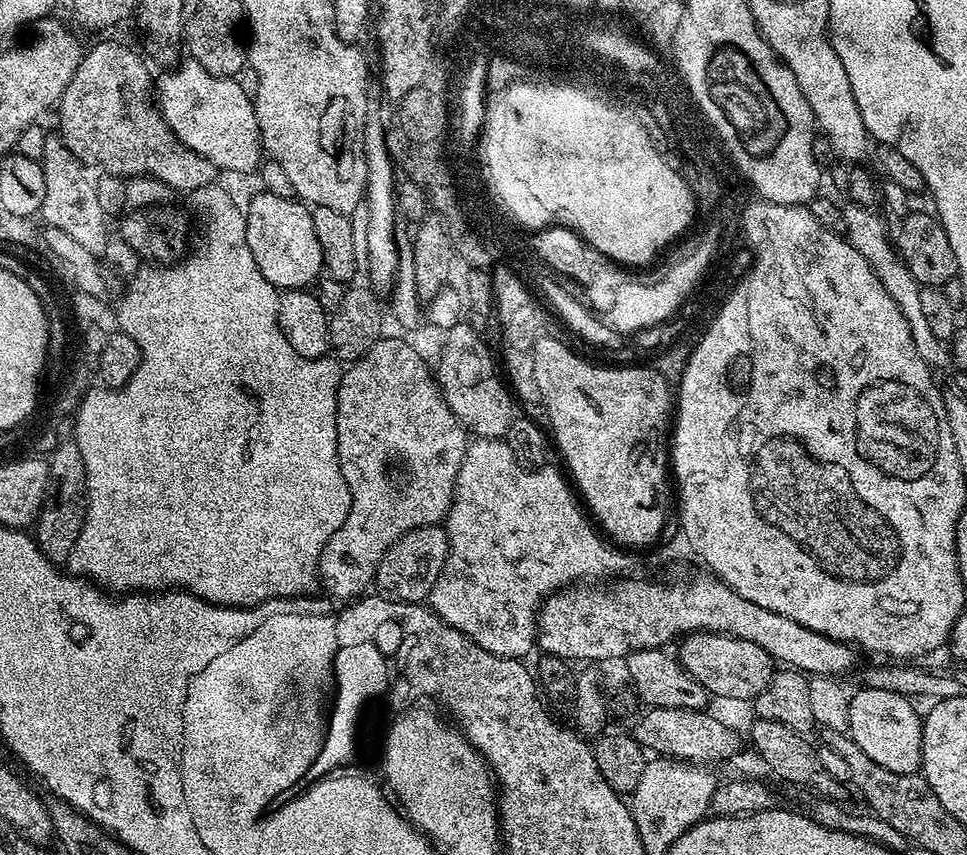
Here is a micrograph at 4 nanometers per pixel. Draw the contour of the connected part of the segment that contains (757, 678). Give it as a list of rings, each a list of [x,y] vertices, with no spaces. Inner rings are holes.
[[[689,632],[687,636],[679,641],[678,659],[686,671],[694,678],[698,678],[698,682],[713,697],[721,696],[724,700],[748,700],[755,701],[758,694],[762,694],[762,690],[766,690],[766,686],[772,680],[774,671],[774,661],[770,654],[766,654],[766,650],[762,650],[762,646],[754,646],[754,642],[743,640],[737,636],[725,636],[722,632]]]

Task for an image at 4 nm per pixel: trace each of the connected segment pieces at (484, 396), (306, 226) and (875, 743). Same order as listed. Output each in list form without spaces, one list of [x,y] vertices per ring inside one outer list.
[[[466,322],[447,329],[444,349],[440,352],[440,365],[435,365],[434,375],[444,395],[446,406],[459,418],[473,437],[494,440],[507,437],[514,419],[514,396],[502,379],[498,360],[492,357],[493,349],[474,334]]]
[[[257,191],[258,194],[249,202],[244,212],[246,222],[246,242],[250,246],[250,254],[254,254],[254,262],[258,262],[258,270],[262,270],[266,282],[270,282],[277,290],[286,288],[307,289],[316,280],[316,275],[324,272],[324,255],[322,246],[318,246],[318,233],[314,231],[312,208],[296,198],[278,198],[273,192]]]
[[[857,687],[857,692],[853,691],[850,696],[850,722],[847,726],[847,733],[852,737],[854,742],[858,742],[858,746],[862,750],[862,754],[866,754],[866,758],[874,758],[874,762],[878,762],[878,766],[886,766],[886,770],[894,770],[894,774],[917,774],[921,771],[924,759],[922,758],[922,738],[924,737],[924,725],[922,723],[921,713],[916,713],[916,708],[911,699],[906,696],[899,696],[890,690],[878,690],[877,688]]]

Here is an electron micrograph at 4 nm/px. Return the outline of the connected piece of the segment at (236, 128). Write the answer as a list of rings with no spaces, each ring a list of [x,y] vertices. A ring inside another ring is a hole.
[[[191,58],[163,75],[158,80],[158,107],[181,142],[202,158],[210,158],[217,170],[248,172],[261,163],[260,123],[254,100],[239,79],[210,74]]]

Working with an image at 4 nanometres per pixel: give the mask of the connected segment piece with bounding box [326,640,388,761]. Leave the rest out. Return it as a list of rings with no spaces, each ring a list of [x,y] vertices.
[[[375,641],[346,644],[338,668],[338,686],[334,693],[336,705],[332,708],[332,718],[327,721],[329,737],[326,738],[326,756],[329,761],[346,758],[351,751],[351,743],[359,736],[366,706],[371,699],[385,695],[388,686],[388,664],[375,645]]]

